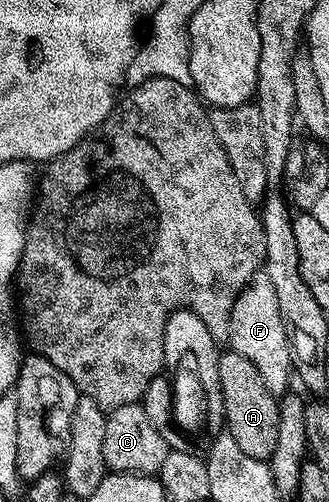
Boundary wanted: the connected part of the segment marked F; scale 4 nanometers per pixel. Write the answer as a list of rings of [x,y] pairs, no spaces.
[[[264,272],[254,275],[232,308],[228,346],[256,364],[268,392],[281,396],[291,389],[290,341],[284,328],[284,316],[280,316],[280,300],[276,300],[276,288],[272,288],[272,280]]]

